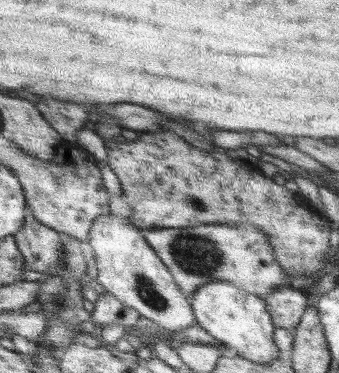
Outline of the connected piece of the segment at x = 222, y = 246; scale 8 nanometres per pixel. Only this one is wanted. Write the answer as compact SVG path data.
M203 224L181 228L149 228L143 233L149 246L168 266L181 292L189 297L202 284L225 281L262 298L289 284L290 277L273 262L273 249L260 228L252 224Z

